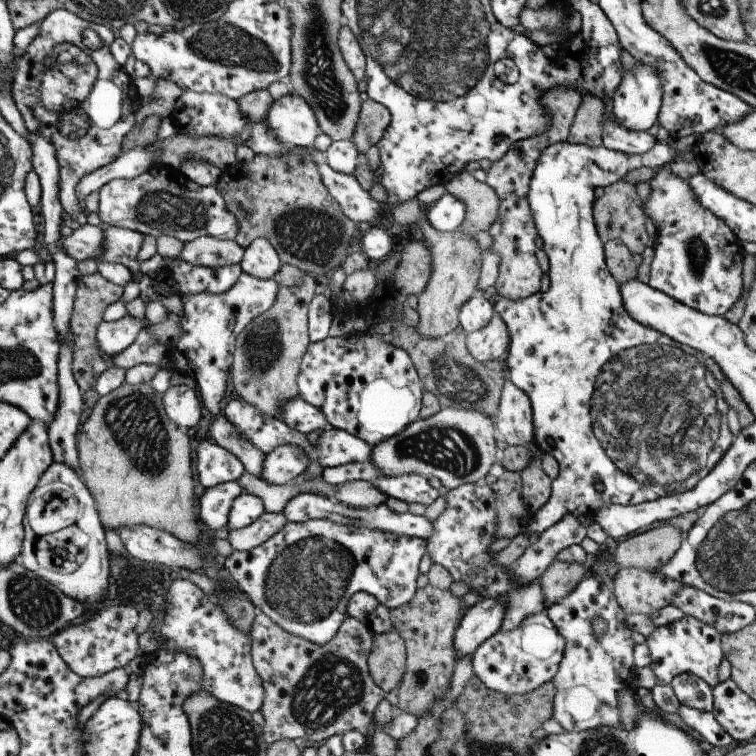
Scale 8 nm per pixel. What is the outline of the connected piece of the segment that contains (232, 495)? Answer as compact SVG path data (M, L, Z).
M237 481L225 482L207 488L200 499L200 520L210 528L218 530L226 526L234 499L244 492Z

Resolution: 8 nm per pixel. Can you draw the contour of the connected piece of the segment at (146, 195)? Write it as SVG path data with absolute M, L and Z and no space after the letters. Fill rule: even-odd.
M154 164L147 171L133 179L114 179L101 186L99 192L99 209L97 213L106 225L130 229L142 233L143 235L152 235L156 238L162 235L170 235L178 238L183 243L193 241L201 236L208 235L222 240L235 240L239 231L238 219L232 214L225 205L219 186L198 186L190 190L184 186L184 174L172 170L170 166Z

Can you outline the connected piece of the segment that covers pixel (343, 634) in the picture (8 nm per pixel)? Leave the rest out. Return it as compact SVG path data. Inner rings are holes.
M258 612L249 632L252 637L251 655L253 665L263 680L264 698L261 713L266 719L264 738L268 745L280 739L302 740L302 742L324 742L332 735L343 735L346 731L359 730L364 736L369 733L374 710L386 693L372 678L367 658L373 645L373 634L356 618L347 615L330 642L319 645L301 636L284 630L266 614Z

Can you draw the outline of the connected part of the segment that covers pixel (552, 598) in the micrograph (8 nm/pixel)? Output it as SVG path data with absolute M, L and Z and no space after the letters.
M558 559L552 562L539 578L547 608L566 598L584 578L584 574L586 574L586 565L579 562L569 563Z

